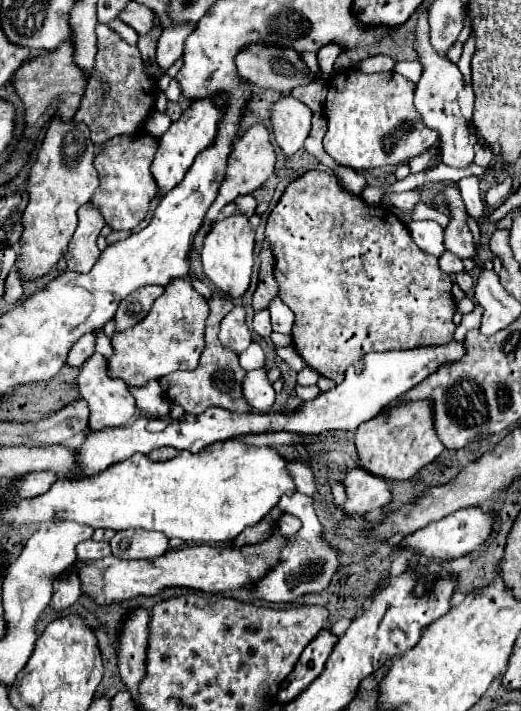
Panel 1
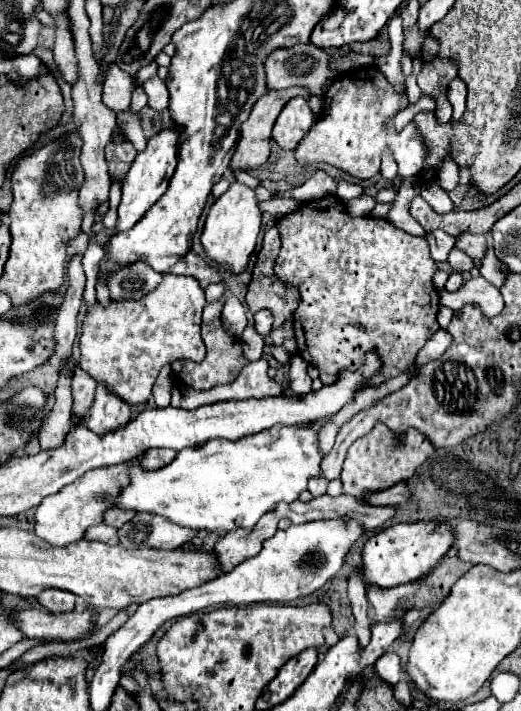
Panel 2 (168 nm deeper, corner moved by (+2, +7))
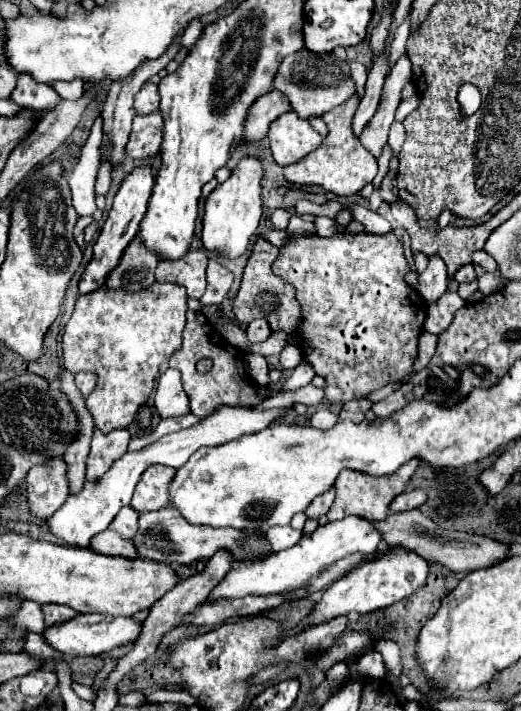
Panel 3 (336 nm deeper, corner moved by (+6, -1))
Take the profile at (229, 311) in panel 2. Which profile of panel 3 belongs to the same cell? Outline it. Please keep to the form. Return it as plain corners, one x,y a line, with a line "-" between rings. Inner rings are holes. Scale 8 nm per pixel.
209,258
209,264
207,264
207,292
199,298
199,302
203,306
221,304
221,300
225,298
231,282
233,282
233,274
229,272
229,268
225,264
221,264
217,258

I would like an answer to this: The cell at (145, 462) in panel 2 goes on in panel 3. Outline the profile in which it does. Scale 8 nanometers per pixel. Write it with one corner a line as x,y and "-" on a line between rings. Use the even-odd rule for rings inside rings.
161,464
149,466
141,474
141,478
135,486
135,492
131,498
131,508
137,510
139,514
143,514
143,512
161,510
163,506
167,506
169,504
169,482
173,480
175,472
177,472
175,468
161,466

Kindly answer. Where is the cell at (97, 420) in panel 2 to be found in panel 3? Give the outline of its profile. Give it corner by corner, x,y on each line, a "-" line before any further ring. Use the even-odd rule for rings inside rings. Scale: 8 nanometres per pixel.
93,430
91,452
87,456
87,480
89,482
97,482
97,478
101,478
101,474
105,474
105,470
109,470
109,466
113,466
113,462
121,458
121,454
127,452
129,438
131,434
127,430
117,430
107,436
99,430

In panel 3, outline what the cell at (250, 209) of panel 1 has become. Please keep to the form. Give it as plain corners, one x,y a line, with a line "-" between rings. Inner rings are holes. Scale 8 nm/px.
273,210
273,216
271,216
271,222
277,230
285,230
287,224
289,224
289,218
291,214
287,210

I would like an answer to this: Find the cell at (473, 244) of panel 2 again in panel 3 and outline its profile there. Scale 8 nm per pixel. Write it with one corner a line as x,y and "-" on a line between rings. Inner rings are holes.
475,252
473,254
473,264
481,264
483,268
485,268
485,272
495,272
499,266
497,266
497,262
487,254
487,252

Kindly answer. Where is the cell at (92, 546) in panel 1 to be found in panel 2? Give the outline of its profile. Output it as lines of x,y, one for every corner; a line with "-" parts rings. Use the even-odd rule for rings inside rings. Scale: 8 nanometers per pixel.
97,524
97,526
91,526
87,532
85,532
85,540
97,540
97,542
103,542
103,544
119,544
119,538
117,538
117,530
107,526
107,524

